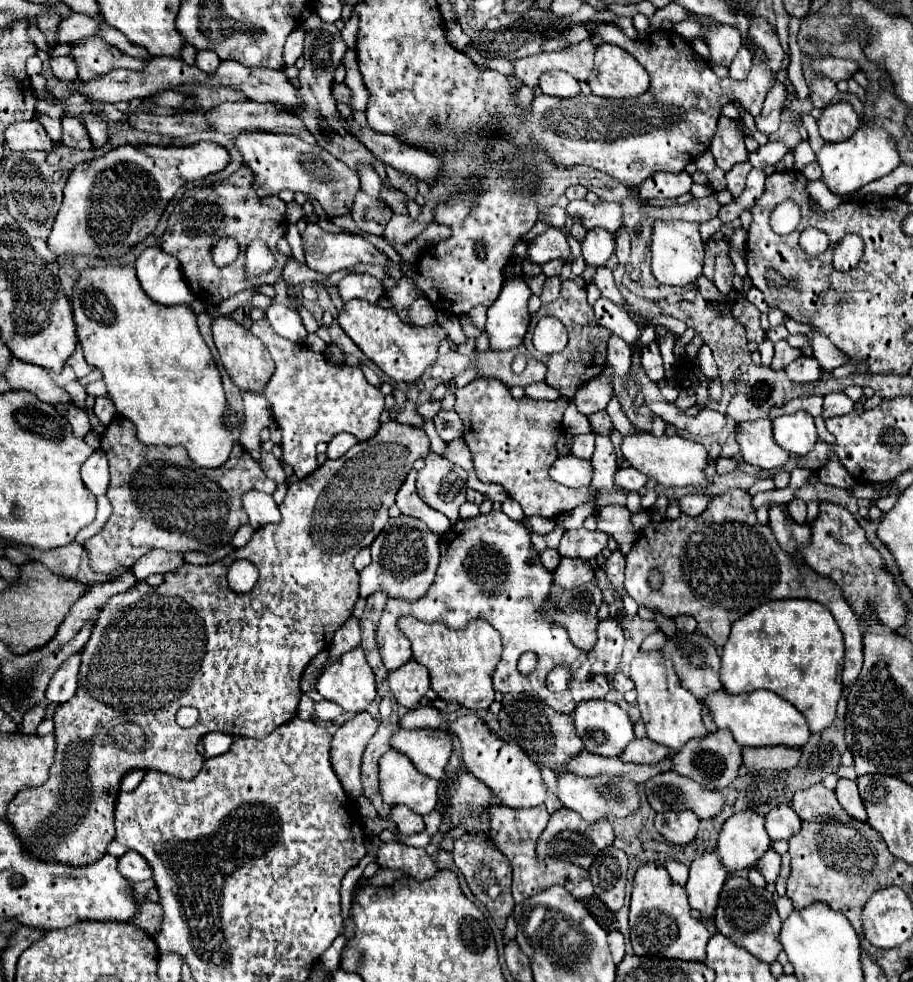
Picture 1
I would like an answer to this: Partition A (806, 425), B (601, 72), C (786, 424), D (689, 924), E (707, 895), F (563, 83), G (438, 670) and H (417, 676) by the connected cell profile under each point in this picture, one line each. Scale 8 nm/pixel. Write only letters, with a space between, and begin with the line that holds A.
A C
B
D
E
F
G
H

